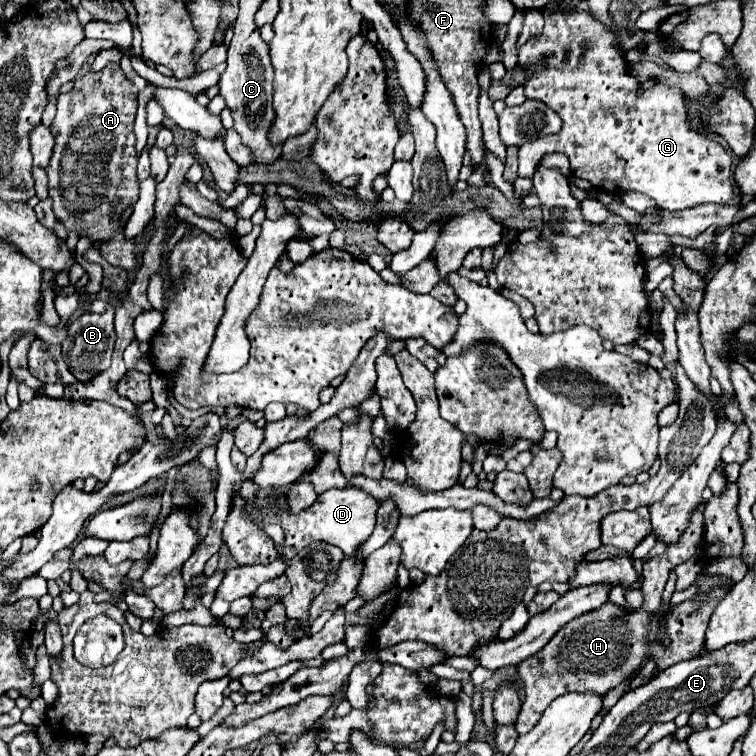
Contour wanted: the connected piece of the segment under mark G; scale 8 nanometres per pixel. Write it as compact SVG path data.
M556 10L544 22L542 34L532 36L524 46L518 48L518 62L530 72L530 78L524 84L526 98L548 104L548 108L552 108L562 118L562 128L552 136L544 136L520 146L518 174L522 178L532 180L540 160L546 154L562 152L570 158L572 174L576 178L584 178L594 188L610 194L622 194L630 190L648 194L654 202L658 202L660 208L666 210L692 208L706 202L724 204L732 198L732 156L710 136L700 134L696 128L692 128L686 118L682 86L694 87L695 91L702 91L702 95L709 91L709 85L699 74L676 73L638 96L638 81L628 76L626 62L622 60L622 52L616 46L614 34L606 32L606 28L602 28L600 22L592 20L588 12Z

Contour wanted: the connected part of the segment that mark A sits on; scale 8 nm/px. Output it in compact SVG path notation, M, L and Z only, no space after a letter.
M108 64L104 70L100 72L88 72L84 78L76 78L74 80L74 86L70 92L66 94L60 94L58 96L58 112L56 112L56 118L50 126L52 134L54 134L54 152L52 152L52 158L50 158L50 164L46 168L46 176L48 176L48 194L52 198L52 210L54 210L54 216L56 220L60 220L64 224L64 228L68 232L76 232L78 236L88 236L90 242L100 242L100 240L106 240L102 244L102 256L112 264L112 266L122 266L126 270L134 270L138 268L138 262L136 262L136 244L134 240L126 240L124 238L124 232L120 230L120 216L122 212L128 208L128 206L134 206L136 200L138 200L138 180L136 180L136 164L138 164L138 158L136 158L136 136L134 136L134 116L136 116L136 98L138 98L138 90L134 88L134 84L130 84L130 80L126 80L126 74L122 72L120 64Z

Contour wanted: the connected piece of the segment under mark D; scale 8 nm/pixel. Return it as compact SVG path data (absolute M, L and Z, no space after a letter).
M256 486L256 502L244 504L244 512L252 522L256 522L258 518L266 518L270 514L276 516L276 522L284 530L284 542L282 542L284 558L294 558L302 548L306 548L312 542L326 542L338 546L346 556L352 554L354 548L366 542L368 536L372 534L376 524L376 510L378 510L378 500L358 488L324 492L318 496L314 506L302 510L300 514L290 514L284 488L268 488L266 492L260 492L260 488Z

